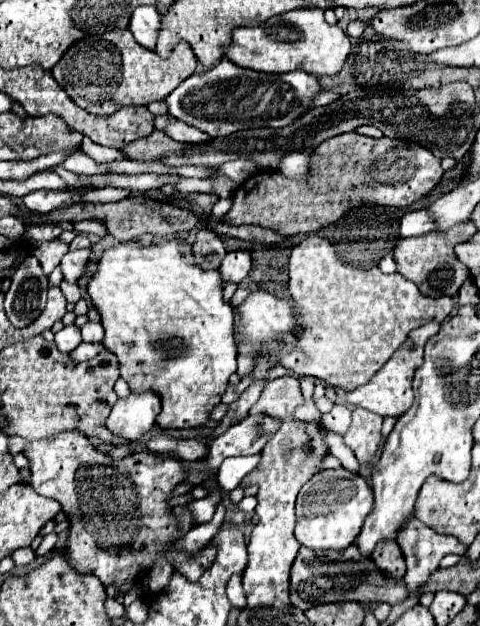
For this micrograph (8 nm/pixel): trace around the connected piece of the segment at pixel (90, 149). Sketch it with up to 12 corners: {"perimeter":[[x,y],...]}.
{"perimeter":[[84,137],[84,153],[96,163],[124,159],[112,147],[102,147]]}

